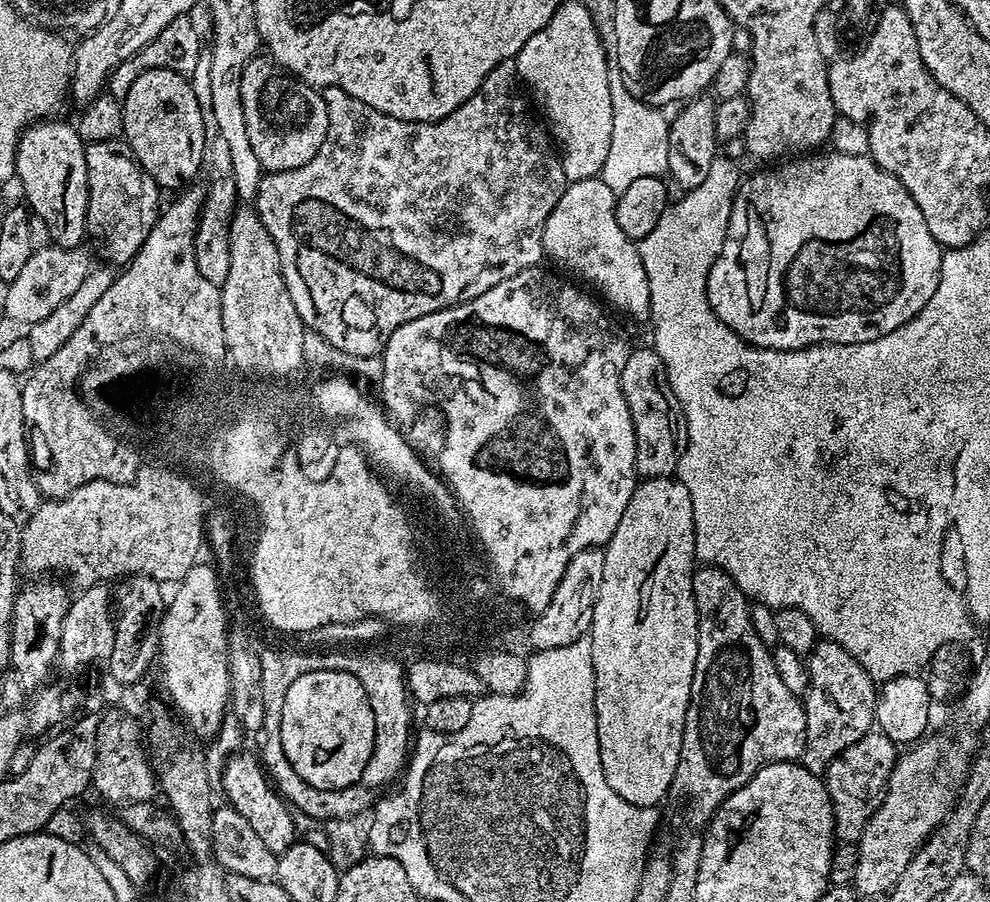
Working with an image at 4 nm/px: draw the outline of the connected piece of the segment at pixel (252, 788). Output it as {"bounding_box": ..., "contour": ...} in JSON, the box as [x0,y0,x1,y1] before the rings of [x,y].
{"bounding_box":[224,751,298,854],"contour":[[[237,751],[237,756],[228,760],[224,768],[224,792],[228,795],[227,803],[250,822],[254,834],[266,842],[266,847],[277,854],[281,854],[298,840],[296,835],[296,820],[293,809],[289,807],[283,796],[270,783],[261,761],[251,752]]]}

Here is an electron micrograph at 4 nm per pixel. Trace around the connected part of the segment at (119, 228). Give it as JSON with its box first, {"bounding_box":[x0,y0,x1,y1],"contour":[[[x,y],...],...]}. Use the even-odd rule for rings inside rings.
{"bounding_box":[85,140,162,262],"contour":[[[107,140],[85,147],[86,170],[88,171],[88,219],[95,222],[100,220],[101,236],[106,238],[112,232],[111,248],[116,250],[124,262],[127,262],[140,251],[145,238],[156,224],[156,218],[162,211],[160,195],[162,189],[159,184],[146,174],[146,170],[131,155],[125,154],[126,148],[120,140]]]}

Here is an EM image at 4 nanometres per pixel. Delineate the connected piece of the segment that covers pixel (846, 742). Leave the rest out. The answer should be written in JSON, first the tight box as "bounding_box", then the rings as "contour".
{"bounding_box":[802,639,878,777],"contour":[[[817,639],[806,663],[808,693],[802,698],[806,714],[806,746],[802,763],[806,770],[823,777],[834,758],[873,731],[878,688],[864,667],[833,640]]]}

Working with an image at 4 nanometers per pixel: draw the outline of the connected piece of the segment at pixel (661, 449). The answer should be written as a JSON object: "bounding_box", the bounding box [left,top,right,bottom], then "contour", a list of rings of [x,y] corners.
{"bounding_box":[620,347,688,480],"contour":[[[633,347],[629,351],[626,366],[622,366],[620,385],[626,406],[630,406],[630,418],[634,422],[637,477],[653,480],[672,476],[686,450],[688,427],[682,406],[668,381],[666,366],[662,358],[658,358],[655,348]]]}

